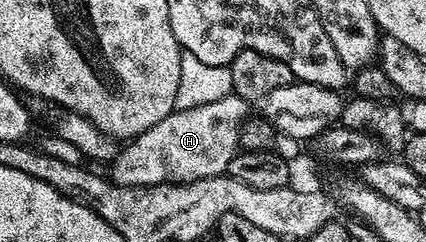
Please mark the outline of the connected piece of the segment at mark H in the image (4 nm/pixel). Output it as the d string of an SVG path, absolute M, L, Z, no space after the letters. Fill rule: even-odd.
M237 95L217 98L217 102L209 102L200 108L183 108L170 112L157 126L145 130L124 143L115 159L109 165L110 179L121 186L138 188L145 184L188 184L194 180L204 180L210 176L222 176L227 171L229 162L240 151L240 128L249 116L248 101Z

